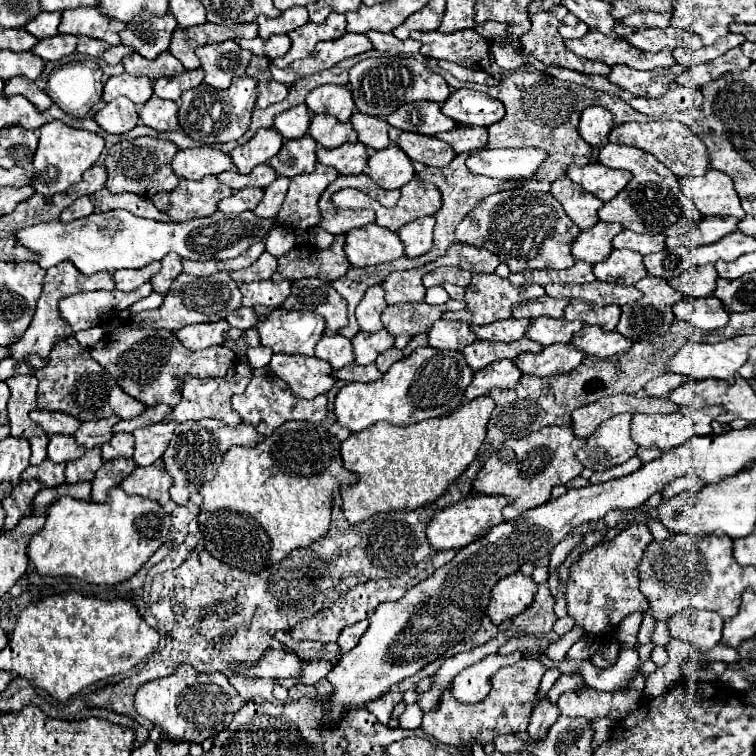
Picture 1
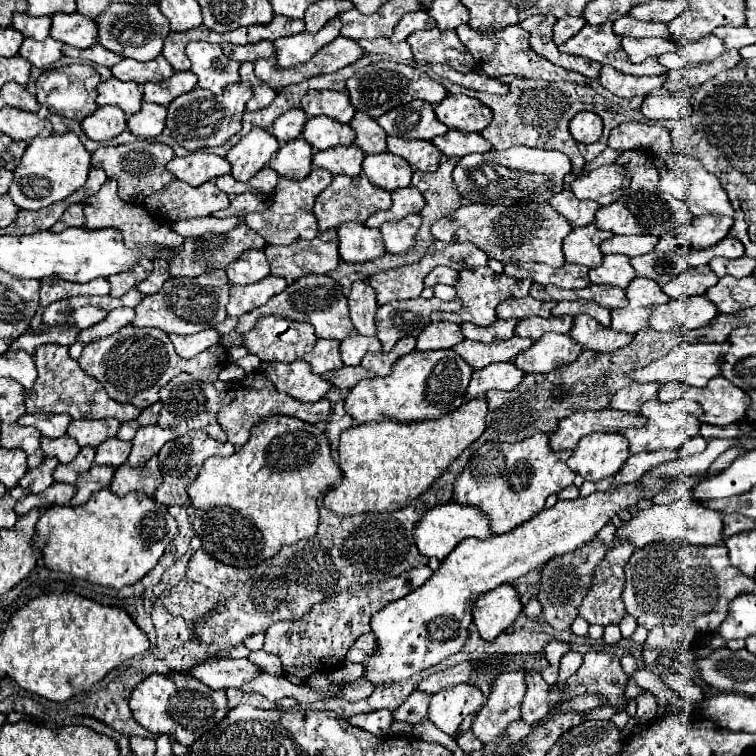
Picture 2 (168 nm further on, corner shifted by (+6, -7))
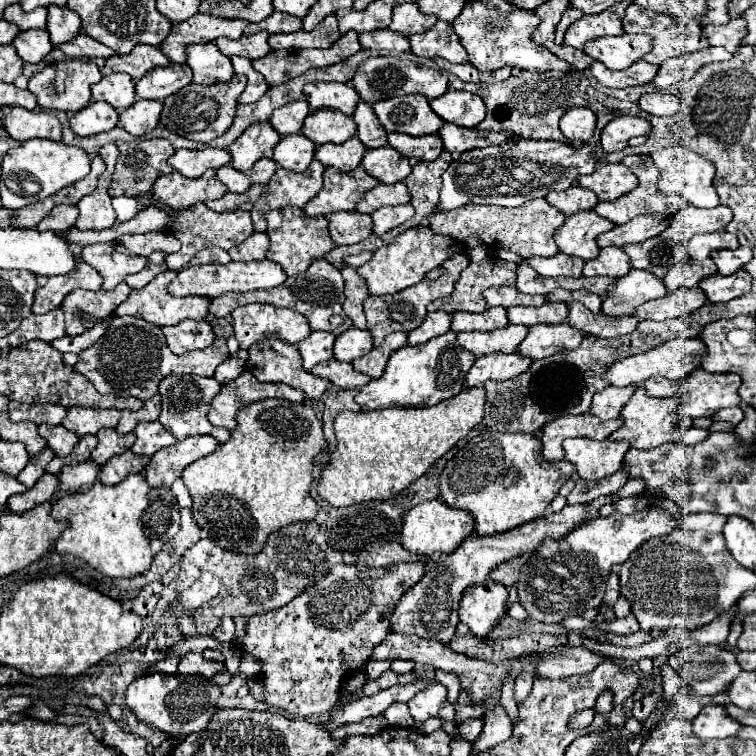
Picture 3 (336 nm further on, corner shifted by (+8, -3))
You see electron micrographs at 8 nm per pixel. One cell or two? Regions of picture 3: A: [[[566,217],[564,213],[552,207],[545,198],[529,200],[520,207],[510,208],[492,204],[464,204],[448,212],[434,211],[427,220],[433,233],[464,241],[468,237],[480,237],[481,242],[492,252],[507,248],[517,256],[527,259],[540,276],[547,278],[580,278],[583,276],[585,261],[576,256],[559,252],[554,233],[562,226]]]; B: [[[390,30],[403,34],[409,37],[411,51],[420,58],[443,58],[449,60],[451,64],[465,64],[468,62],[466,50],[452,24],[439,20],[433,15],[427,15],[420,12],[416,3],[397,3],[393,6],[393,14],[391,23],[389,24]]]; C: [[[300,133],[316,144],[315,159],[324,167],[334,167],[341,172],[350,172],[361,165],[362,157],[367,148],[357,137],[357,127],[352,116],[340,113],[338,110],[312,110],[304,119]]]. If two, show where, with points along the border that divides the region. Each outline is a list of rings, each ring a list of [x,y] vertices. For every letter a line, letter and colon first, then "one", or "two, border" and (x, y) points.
A: two, border (558, 250), (554, 255), (531, 255), (527, 259)
B: two, border (438, 19), (429, 29), (413, 33), (409, 37)
C: two, border (356, 135), (354, 134), (341, 143), (320, 143), (317, 147)

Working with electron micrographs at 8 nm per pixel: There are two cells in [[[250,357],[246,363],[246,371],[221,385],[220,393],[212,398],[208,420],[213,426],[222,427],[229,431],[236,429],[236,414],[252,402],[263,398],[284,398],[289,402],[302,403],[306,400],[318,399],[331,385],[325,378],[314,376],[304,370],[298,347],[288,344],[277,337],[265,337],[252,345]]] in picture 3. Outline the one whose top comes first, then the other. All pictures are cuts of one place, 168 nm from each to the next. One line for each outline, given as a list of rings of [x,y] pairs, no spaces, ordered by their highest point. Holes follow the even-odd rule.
[[[265,337],[252,345],[250,357],[246,363],[246,370],[256,377],[256,380],[264,383],[282,383],[302,391],[306,400],[318,399],[331,385],[325,378],[314,376],[310,371],[304,370],[301,354],[298,347],[288,344],[277,337]]]
[[[247,370],[221,385],[220,393],[212,398],[208,420],[213,426],[229,431],[236,429],[236,414],[252,402],[263,398],[284,398],[289,402],[306,402],[302,391],[282,383],[264,383]]]

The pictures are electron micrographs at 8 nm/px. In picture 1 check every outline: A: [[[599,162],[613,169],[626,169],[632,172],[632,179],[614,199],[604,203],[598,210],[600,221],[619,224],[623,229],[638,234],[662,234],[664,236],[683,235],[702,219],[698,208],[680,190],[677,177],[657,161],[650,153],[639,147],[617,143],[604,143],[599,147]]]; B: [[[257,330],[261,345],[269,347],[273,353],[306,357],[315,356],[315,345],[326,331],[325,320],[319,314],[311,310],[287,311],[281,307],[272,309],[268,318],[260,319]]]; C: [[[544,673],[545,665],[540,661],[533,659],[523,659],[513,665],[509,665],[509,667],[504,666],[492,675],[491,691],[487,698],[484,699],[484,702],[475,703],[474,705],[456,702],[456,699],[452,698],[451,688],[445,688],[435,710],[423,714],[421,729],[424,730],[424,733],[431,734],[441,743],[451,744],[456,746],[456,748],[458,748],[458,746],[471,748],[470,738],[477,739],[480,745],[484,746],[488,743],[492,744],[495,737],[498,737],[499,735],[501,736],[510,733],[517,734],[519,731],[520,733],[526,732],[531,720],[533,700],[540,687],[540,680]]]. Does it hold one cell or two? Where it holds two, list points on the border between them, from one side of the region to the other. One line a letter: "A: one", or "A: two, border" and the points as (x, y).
A: one
B: one
C: one

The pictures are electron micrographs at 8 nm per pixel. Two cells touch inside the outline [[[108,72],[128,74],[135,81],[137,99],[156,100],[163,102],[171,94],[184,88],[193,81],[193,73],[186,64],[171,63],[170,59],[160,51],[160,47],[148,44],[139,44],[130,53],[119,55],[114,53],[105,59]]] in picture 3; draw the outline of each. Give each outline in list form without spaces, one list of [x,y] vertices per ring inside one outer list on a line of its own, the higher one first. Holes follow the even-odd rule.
[[[139,44],[128,54],[114,53],[105,59],[108,72],[128,74],[135,82],[140,81],[150,70],[166,67],[168,64],[171,61],[160,51],[160,47],[148,44]]]
[[[171,63],[166,67],[158,67],[144,74],[135,83],[137,99],[163,102],[171,94],[184,88],[193,81],[193,73],[186,64]]]

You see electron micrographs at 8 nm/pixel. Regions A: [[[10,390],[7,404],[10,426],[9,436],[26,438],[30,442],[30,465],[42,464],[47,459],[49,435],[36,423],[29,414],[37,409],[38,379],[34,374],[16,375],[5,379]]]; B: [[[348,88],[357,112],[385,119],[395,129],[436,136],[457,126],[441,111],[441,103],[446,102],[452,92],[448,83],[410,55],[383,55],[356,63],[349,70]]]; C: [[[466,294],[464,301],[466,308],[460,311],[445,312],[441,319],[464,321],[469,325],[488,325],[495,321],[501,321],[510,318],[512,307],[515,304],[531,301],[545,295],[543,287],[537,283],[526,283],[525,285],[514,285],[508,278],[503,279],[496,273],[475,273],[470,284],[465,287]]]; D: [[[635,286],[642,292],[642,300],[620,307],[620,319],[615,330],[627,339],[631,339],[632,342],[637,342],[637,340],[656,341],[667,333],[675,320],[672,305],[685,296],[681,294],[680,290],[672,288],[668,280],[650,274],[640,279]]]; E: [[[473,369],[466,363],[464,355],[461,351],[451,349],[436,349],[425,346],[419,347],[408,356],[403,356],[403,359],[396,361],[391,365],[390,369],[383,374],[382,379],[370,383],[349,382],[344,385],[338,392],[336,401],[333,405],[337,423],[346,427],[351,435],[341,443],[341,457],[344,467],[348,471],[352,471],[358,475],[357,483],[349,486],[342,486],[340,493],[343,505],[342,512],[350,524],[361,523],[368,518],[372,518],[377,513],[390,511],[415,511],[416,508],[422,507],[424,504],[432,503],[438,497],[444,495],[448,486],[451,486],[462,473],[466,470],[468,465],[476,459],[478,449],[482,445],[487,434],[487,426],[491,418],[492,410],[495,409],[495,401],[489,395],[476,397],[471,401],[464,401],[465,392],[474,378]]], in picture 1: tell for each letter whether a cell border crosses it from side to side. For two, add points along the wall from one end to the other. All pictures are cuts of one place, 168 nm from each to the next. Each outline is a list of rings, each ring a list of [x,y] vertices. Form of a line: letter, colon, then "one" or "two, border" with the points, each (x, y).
A: one
B: two, border (440, 104), (434, 100), (424, 99), (405, 102), (385, 119)
C: one
D: one
E: two, border (464, 401), (447, 414), (441, 416), (400, 425), (378, 421), (351, 434)

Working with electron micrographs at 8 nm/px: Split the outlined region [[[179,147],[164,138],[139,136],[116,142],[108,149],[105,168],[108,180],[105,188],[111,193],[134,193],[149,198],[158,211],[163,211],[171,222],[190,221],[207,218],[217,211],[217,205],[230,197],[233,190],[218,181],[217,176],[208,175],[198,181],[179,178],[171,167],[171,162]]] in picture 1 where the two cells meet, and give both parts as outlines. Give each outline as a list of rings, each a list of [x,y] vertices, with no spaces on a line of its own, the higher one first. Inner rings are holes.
[[[139,136],[116,142],[108,149],[105,168],[108,180],[105,188],[111,193],[134,193],[150,198],[155,193],[170,191],[178,186],[179,177],[171,167],[171,162],[179,147],[164,138]]]
[[[208,175],[198,181],[179,178],[178,186],[170,191],[155,193],[149,198],[158,211],[163,211],[171,222],[207,218],[217,211],[217,205],[230,197],[233,190],[218,181],[217,176]]]

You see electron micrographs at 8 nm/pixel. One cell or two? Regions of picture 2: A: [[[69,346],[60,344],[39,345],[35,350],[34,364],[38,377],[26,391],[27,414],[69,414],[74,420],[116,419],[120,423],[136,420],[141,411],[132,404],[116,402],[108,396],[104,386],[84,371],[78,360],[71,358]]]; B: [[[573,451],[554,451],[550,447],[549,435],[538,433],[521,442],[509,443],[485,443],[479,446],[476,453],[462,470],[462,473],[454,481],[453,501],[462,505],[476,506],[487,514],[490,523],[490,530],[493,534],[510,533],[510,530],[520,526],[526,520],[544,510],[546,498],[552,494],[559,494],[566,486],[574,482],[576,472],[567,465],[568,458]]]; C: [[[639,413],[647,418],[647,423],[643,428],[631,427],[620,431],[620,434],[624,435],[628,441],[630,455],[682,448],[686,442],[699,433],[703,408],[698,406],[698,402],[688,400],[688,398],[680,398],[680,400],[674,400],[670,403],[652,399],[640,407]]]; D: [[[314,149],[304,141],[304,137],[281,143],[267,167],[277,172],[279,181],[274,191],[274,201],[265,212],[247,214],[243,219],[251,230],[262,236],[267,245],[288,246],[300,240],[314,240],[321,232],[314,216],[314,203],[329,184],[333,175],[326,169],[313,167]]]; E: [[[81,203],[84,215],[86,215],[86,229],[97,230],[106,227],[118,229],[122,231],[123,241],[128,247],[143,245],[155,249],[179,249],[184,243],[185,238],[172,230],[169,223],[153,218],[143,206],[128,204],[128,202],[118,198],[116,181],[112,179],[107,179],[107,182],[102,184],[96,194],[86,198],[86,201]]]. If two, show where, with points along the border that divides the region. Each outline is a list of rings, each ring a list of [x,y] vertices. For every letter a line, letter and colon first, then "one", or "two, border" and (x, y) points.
A: one
B: one
C: one
D: two, border (313, 167), (300, 179), (279, 177)
E: one

